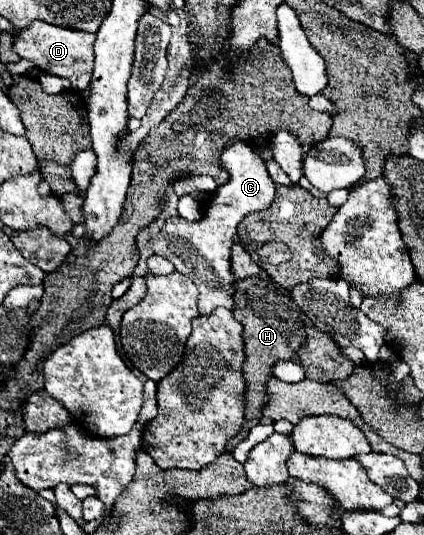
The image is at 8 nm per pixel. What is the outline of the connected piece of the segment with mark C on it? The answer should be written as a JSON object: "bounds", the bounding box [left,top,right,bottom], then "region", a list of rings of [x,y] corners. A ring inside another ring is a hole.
{"bounds":[151,140,275,314],"region":[[[233,140],[221,152],[221,166],[229,174],[229,182],[217,186],[217,190],[201,204],[203,216],[195,222],[187,222],[181,216],[169,218],[161,232],[151,238],[151,250],[167,258],[177,272],[189,276],[199,290],[199,314],[211,314],[215,308],[223,306],[233,310],[233,284],[235,276],[229,268],[229,254],[233,238],[237,234],[237,224],[251,212],[267,210],[275,198],[275,182],[271,180],[265,162],[255,154],[255,150],[243,142]]]}

